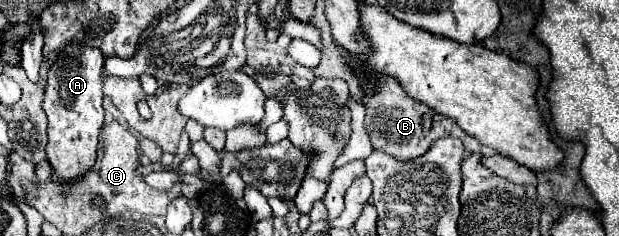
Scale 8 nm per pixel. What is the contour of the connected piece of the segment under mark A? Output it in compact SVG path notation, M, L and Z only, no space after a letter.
M69 44L61 58L51 66L45 88L45 114L49 118L49 142L45 146L53 176L61 184L81 180L95 164L97 138L103 128L103 52L91 46Z

